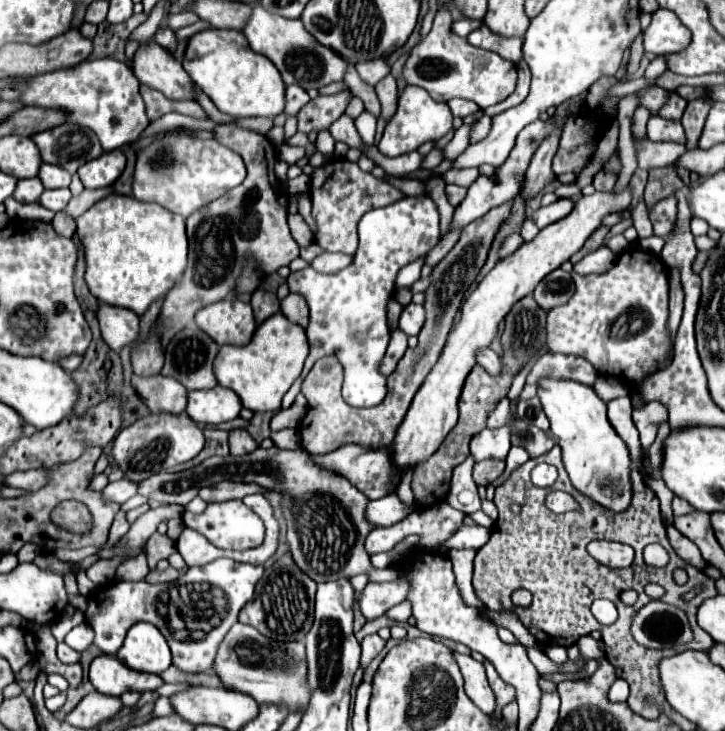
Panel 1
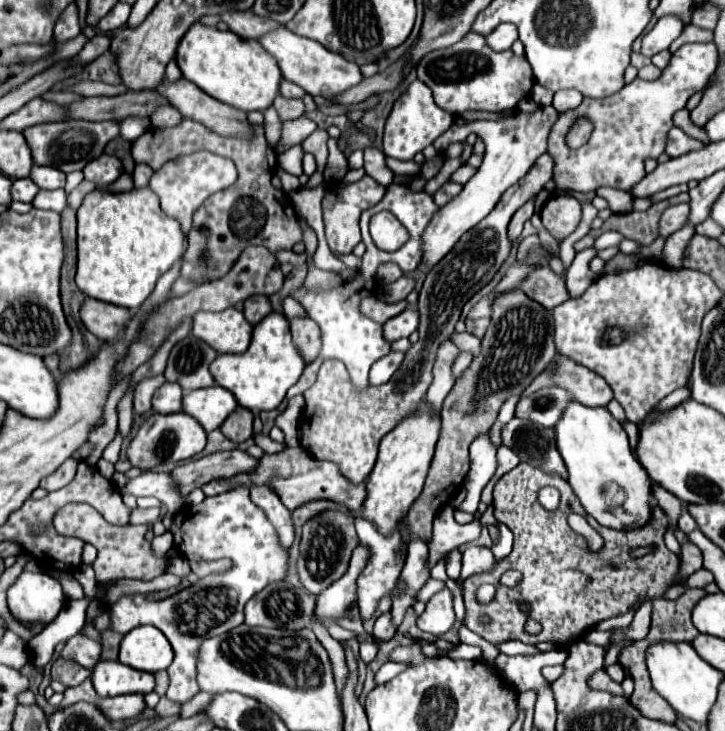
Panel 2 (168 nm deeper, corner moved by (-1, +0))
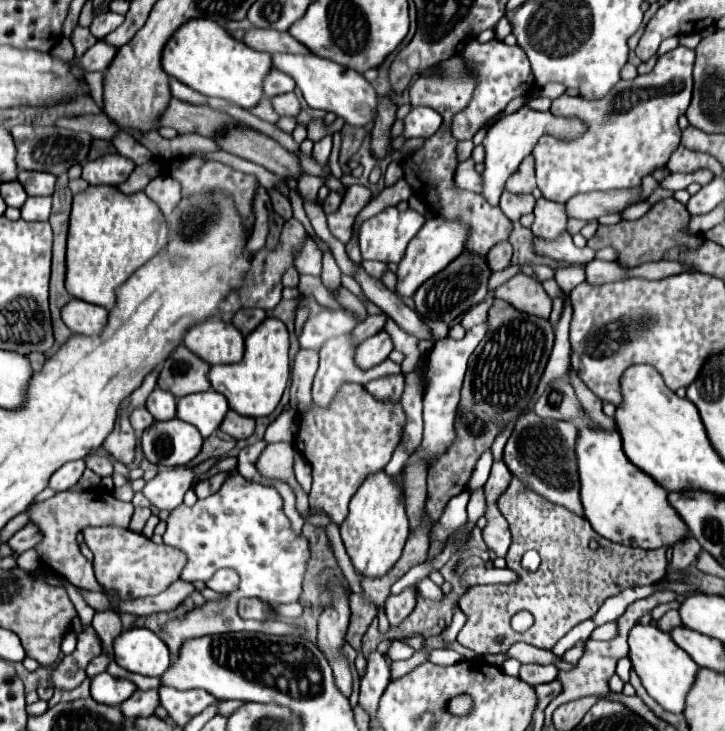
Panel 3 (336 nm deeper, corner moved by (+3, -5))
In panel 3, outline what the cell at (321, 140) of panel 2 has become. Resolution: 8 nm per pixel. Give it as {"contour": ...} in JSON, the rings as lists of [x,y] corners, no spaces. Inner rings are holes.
{"contour":[[[315,120],[315,122],[311,122],[311,124],[307,126],[309,140],[313,140],[313,142],[319,142],[323,136],[327,136],[327,134],[333,134],[335,130],[339,130],[339,124],[335,124],[335,126],[327,128],[327,126],[325,126],[321,120]]]}

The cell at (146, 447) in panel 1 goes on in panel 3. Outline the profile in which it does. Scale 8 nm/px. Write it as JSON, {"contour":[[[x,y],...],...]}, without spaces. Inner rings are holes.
{"contour":[[[173,418],[167,422],[153,422],[141,436],[141,448],[151,464],[185,466],[201,450],[203,438],[191,424]]]}

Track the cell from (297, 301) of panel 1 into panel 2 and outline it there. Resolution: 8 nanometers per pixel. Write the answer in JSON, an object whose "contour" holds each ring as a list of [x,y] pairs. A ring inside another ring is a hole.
{"contour":[[[291,319],[291,333],[293,333],[293,341],[295,347],[299,351],[299,355],[303,357],[305,365],[309,365],[311,361],[317,359],[319,351],[321,351],[321,333],[319,327],[309,319]]]}

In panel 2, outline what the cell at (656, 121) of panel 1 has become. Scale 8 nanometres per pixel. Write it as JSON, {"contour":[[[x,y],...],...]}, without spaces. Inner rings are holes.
{"contour":[[[673,127],[673,129],[669,131],[669,141],[667,141],[665,153],[667,153],[669,157],[679,157],[679,155],[685,155],[685,153],[689,153],[689,151],[697,151],[697,149],[701,149],[701,147],[703,147],[701,141],[689,137],[689,135],[687,135],[685,131],[681,131],[679,127]]]}

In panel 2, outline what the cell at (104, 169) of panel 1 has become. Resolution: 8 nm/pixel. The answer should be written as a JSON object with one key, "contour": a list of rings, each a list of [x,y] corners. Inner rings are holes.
{"contour":[[[103,153],[101,157],[87,163],[83,173],[85,173],[85,179],[93,181],[97,187],[107,187],[115,179],[119,179],[119,175],[123,173],[123,165],[121,165],[121,161],[117,157]]]}

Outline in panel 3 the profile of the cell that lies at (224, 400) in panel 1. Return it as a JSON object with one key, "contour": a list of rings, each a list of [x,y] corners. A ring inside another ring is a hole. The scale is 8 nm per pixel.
{"contour":[[[215,390],[189,394],[177,400],[177,418],[193,424],[203,438],[209,438],[223,422],[229,404],[225,396]]]}

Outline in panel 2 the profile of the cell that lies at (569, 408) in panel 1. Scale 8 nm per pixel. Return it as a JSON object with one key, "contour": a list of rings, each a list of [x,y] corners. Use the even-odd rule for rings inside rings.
{"contour":[[[571,401],[567,413],[555,425],[555,433],[559,453],[569,471],[569,485],[585,511],[609,529],[631,531],[645,527],[651,519],[653,481],[635,459],[623,425],[605,407],[591,409]]]}

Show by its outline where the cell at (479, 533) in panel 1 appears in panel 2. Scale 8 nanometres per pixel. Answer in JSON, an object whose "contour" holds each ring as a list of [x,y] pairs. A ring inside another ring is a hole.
{"contour":[[[467,547],[463,551],[463,567],[461,567],[461,575],[459,575],[459,583],[463,583],[465,579],[479,575],[479,573],[487,573],[495,567],[495,557],[491,553],[491,549],[487,547]]]}

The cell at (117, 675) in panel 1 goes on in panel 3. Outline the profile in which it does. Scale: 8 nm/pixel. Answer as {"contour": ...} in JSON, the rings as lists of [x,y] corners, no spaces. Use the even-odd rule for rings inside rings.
{"contour":[[[101,672],[91,678],[91,698],[99,704],[109,704],[109,706],[119,706],[125,702],[137,686],[127,680],[127,678],[115,678],[107,672]]]}

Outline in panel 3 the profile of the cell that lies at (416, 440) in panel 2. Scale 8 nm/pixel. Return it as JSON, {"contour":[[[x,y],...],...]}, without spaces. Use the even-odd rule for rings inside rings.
{"contour":[[[379,470],[371,474],[367,482],[355,492],[349,504],[349,516],[339,526],[341,538],[353,566],[363,576],[383,576],[401,556],[405,540],[409,536],[409,520],[403,502],[403,488],[395,482],[393,474]]]}

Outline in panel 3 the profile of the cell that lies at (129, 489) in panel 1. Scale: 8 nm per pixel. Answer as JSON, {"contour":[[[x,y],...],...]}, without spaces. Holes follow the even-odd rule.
{"contour":[[[187,466],[171,468],[165,472],[159,472],[153,480],[145,484],[141,492],[157,510],[173,512],[177,506],[183,504],[183,496],[193,484],[191,476],[193,476],[191,468]]]}

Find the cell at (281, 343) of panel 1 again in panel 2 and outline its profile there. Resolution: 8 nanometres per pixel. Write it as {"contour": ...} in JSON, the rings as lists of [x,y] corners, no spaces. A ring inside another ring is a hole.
{"contour":[[[271,313],[267,315],[267,319],[259,321],[253,327],[253,339],[245,353],[217,355],[217,359],[209,367],[213,379],[221,387],[229,389],[241,407],[251,411],[277,409],[285,399],[287,389],[299,379],[303,369],[303,359],[299,359],[299,351],[295,351],[291,339],[289,321],[281,313]]]}

